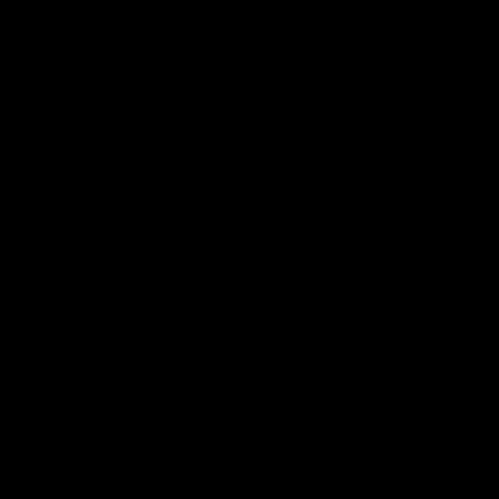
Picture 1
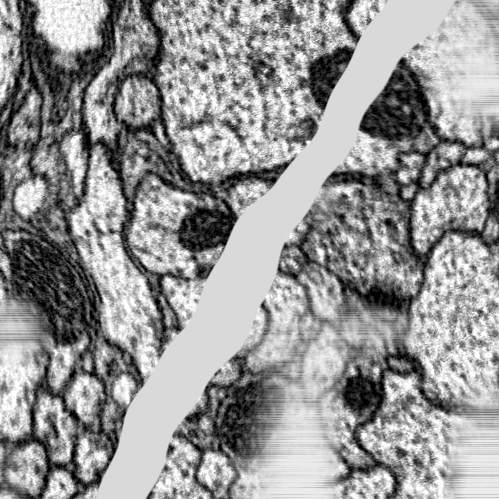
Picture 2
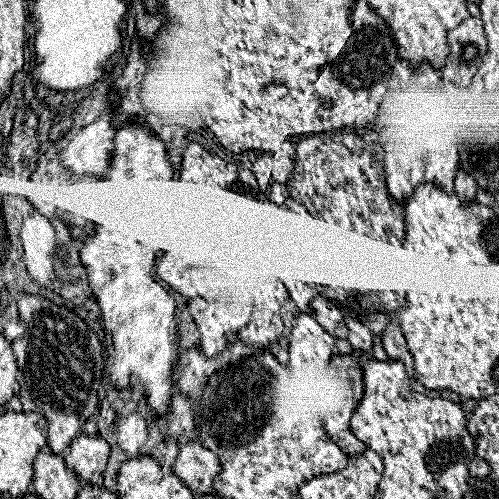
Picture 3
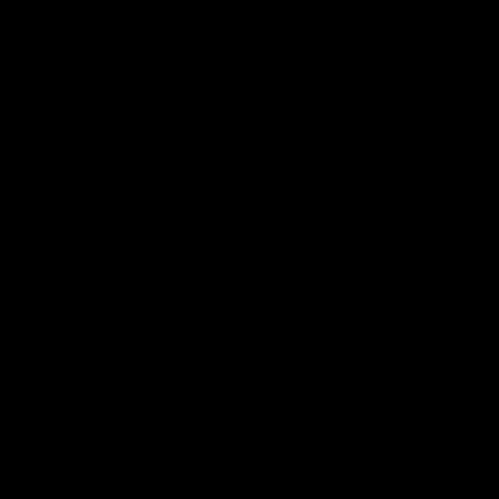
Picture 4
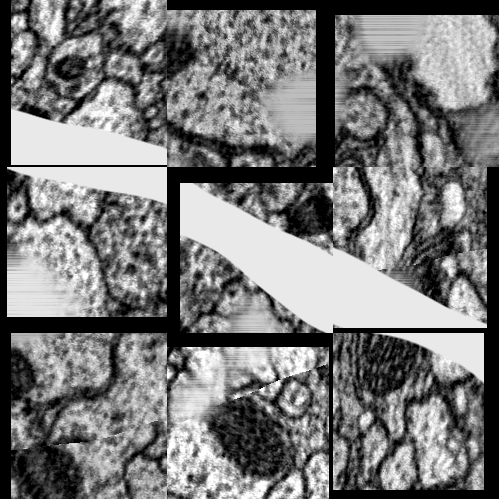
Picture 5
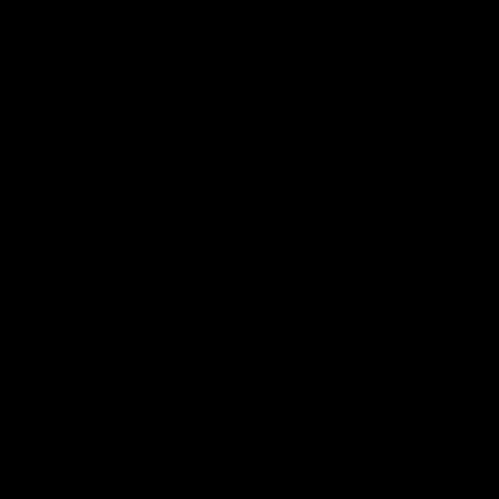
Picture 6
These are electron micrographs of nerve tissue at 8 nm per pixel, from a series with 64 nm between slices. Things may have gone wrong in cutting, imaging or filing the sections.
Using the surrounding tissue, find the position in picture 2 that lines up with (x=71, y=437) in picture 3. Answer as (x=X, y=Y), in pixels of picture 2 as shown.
(x=67, y=380)

